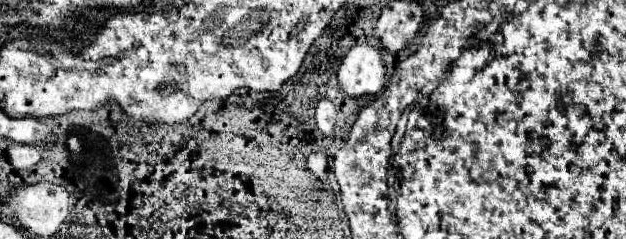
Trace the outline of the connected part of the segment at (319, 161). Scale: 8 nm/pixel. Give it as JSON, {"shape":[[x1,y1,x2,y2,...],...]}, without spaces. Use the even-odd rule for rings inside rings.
{"shape":[[315,153,315,155,311,155,311,157,307,159,307,167,309,167,309,171,311,171,317,179,321,179,321,181,327,179,329,161,327,161,327,157,325,157,323,153]]}

